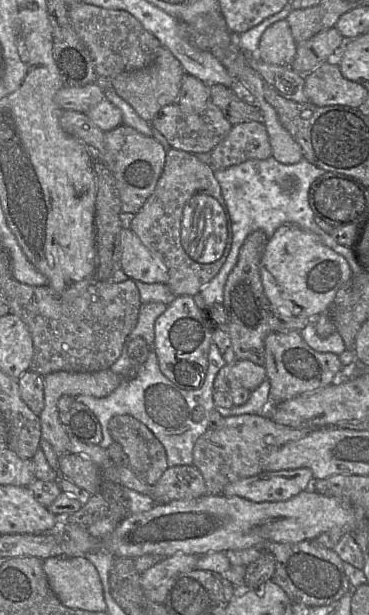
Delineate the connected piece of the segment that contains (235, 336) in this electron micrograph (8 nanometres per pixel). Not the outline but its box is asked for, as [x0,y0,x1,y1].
[223,230,313,366]

